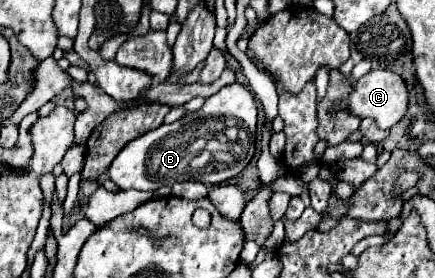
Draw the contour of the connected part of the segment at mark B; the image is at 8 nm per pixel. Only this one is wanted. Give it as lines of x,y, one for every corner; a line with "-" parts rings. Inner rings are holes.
235,82
209,96
201,108
201,116
199,112
187,112
181,120
173,124
161,124
157,130
151,130
129,142
109,166
109,176
121,190
157,190
163,184
183,180
203,182
207,186
221,184
237,176
251,162
255,154
255,130
255,96
243,84
-
225,142
231,144
233,150
229,150
231,154
221,160

